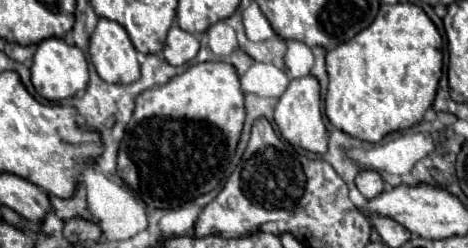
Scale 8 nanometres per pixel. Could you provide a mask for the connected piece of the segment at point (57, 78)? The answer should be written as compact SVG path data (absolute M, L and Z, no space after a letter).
M55 37L45 39L37 45L31 65L31 83L41 97L49 101L61 101L73 97L77 91L83 91L87 87L87 81L89 81L87 61L79 47L67 45L63 39L55 39Z

